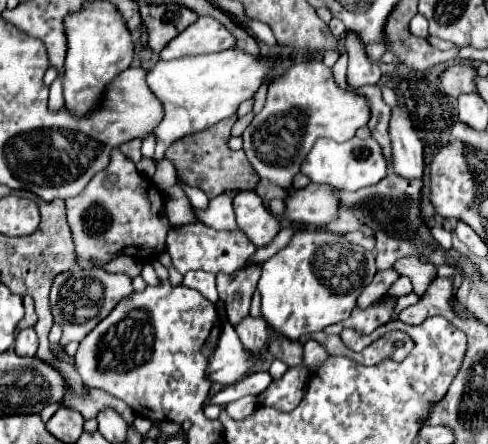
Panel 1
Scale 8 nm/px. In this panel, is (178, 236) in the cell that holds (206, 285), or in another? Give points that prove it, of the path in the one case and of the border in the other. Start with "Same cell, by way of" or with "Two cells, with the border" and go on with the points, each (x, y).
Two cells, with the border (184, 276), (189, 271), (198, 270), (208, 271), (209, 273), (215, 274), (216, 276)

